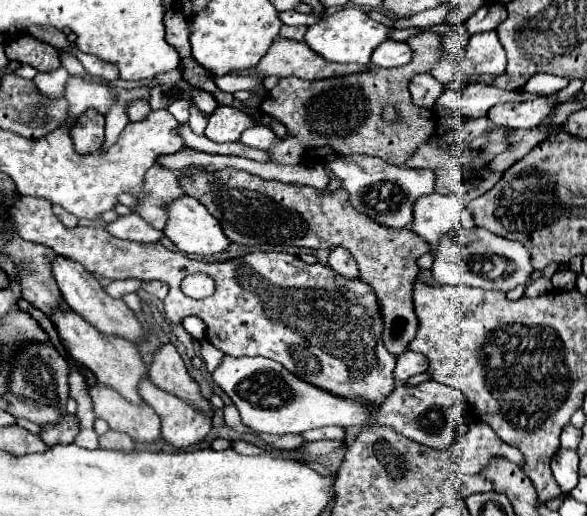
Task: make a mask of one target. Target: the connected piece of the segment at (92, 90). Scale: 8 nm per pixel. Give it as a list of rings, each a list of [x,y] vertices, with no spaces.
[[[79,77],[69,79],[65,97],[71,117],[80,117],[87,109],[95,109],[105,116],[116,101],[116,95],[109,88]]]

